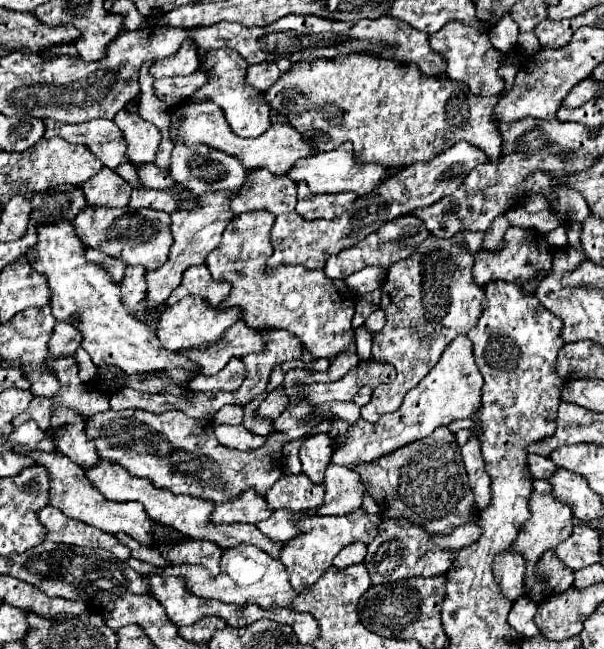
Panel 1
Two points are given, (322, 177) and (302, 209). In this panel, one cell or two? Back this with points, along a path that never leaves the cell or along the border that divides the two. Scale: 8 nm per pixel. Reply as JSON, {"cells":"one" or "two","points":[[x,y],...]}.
{"cells":"two","points":[[298,182],[305,181],[314,194],[353,192],[357,193],[358,196]]}

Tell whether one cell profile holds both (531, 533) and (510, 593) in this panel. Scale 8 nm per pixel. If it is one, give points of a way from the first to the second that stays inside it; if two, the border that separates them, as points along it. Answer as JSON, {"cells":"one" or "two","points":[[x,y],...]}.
{"cells":"two","points":[[512,548],[514,552],[520,553],[522,555],[522,558],[525,560],[526,571],[524,574],[524,596]]}

